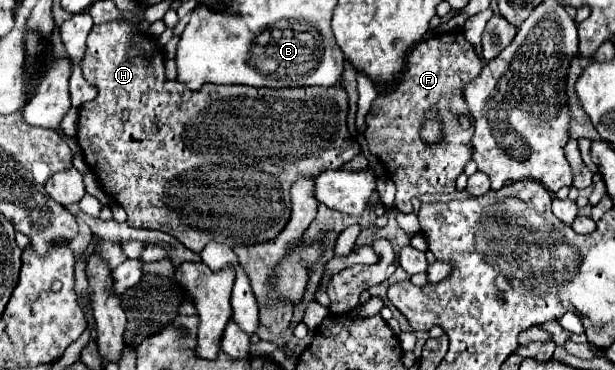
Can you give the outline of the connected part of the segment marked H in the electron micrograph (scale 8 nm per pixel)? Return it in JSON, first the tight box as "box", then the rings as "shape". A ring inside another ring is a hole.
{"box":[77,21,361,253],"shape":[[[117,21],[101,23],[91,29],[81,67],[83,67],[83,77],[91,85],[97,87],[97,97],[89,103],[83,103],[79,109],[77,143],[83,151],[85,163],[97,175],[103,191],[127,211],[129,227],[157,229],[157,231],[169,233],[195,253],[199,253],[209,241],[217,241],[217,243],[225,243],[233,247],[233,245],[255,245],[255,243],[273,239],[289,221],[289,215],[291,215],[289,189],[299,177],[315,177],[317,173],[327,171],[327,169],[341,169],[345,163],[349,163],[349,159],[361,153],[361,147],[351,139],[347,131],[347,93],[343,87],[257,89],[257,87],[245,87],[245,85],[205,85],[205,89],[197,93],[189,93],[189,89],[181,89],[177,81],[165,81],[165,57],[163,57],[163,51],[155,45],[155,39],[141,35],[137,25],[117,23]],[[187,97],[189,97],[189,103],[179,107],[179,101]]]}

